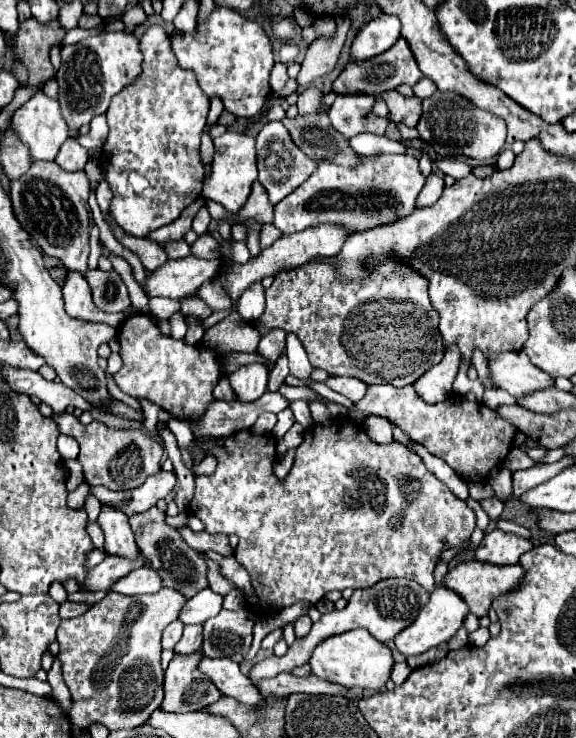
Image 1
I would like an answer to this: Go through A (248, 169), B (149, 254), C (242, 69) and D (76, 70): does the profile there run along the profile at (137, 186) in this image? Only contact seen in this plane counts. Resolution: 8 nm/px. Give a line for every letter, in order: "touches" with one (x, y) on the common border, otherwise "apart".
A: touches (202, 186)
B: touches (123, 229)
C: touches (188, 68)
D: touches (132, 80)

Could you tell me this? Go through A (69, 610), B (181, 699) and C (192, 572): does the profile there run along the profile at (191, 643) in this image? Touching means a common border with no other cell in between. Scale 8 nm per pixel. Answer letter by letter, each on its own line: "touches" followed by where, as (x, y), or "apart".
A: apart
B: touches (187, 654)
C: apart

